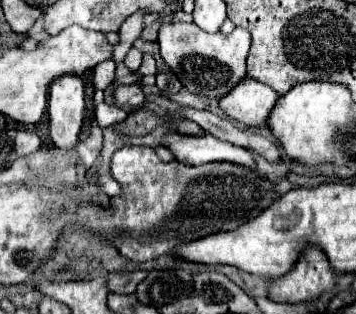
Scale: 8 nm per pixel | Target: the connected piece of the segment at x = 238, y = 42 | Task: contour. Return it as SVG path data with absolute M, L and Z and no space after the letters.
M194 23L162 25L158 33L160 55L164 63L180 77L182 85L194 93L196 75L246 75L246 55L250 49L250 31L236 27L230 35L206 33Z

